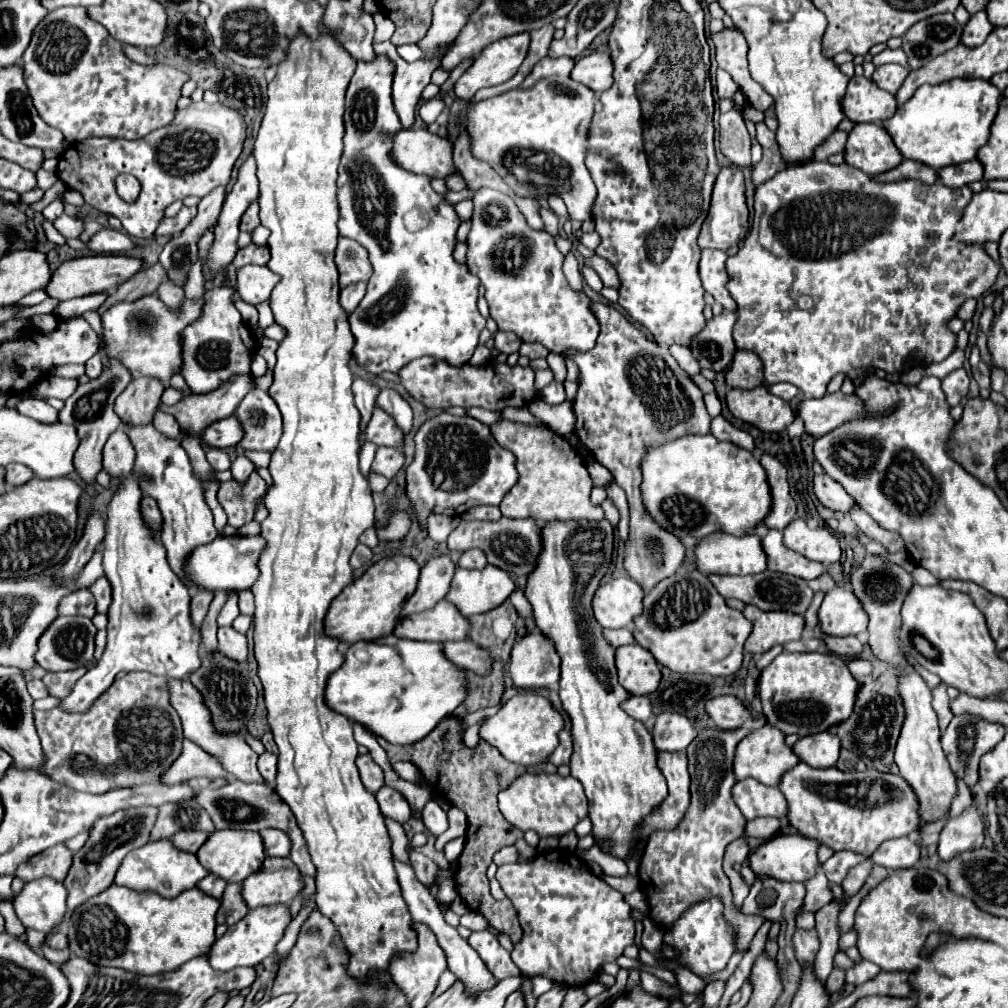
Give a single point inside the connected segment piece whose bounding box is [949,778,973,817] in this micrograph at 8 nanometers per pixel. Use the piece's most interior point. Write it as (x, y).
(962, 799)

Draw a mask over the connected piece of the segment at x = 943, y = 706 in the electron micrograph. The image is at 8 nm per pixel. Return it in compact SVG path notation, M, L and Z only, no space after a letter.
M940 684L940 686L932 689L932 706L938 715L938 722L940 731L943 732L953 718L950 710L950 698L947 694L947 686Z

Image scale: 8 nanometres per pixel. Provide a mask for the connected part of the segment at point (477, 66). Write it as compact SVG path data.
M524 32L486 46L474 64L454 82L454 94L468 102L480 88L496 86L512 78L528 52L528 40L530 36Z

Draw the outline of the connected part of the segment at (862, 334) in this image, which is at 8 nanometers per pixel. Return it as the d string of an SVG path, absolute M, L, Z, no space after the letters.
M810 160L800 168L790 166L784 172L778 172L772 180L768 180L760 188L756 188L754 208L762 208L756 244L754 244L756 246L754 250L758 252L758 256L756 256L758 260L754 260L754 256L750 256L750 252L752 252L750 242L744 242L740 246L738 254L734 254L732 258L726 260L726 270L730 274L730 282L726 286L738 304L738 320L734 326L736 348L738 350L752 350L762 358L766 386L772 386L778 382L790 382L790 384L798 386L806 398L822 398L826 394L828 382L836 374L848 374L850 370L856 370L856 368L874 366L878 370L892 374L892 372L904 372L908 358L916 358L918 362L922 362L926 366L932 362L946 360L956 350L956 334L948 330L948 322L952 318L956 318L958 308L968 298L980 298L988 290L992 290L996 276L1000 272L1000 264L996 260L992 260L982 246L960 244L958 240L954 240L956 224L958 224L970 198L972 198L972 190L968 186L948 188L948 186L942 186L940 182L924 184L918 180L900 180L900 182L880 184L848 164L834 166L826 160L824 162Z

